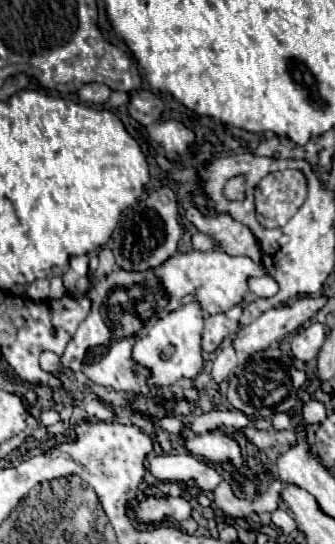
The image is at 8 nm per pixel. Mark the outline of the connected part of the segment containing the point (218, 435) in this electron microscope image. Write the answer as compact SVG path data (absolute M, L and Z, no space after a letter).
M219 429L207 433L195 433L193 437L183 437L183 445L191 455L203 457L211 463L231 463L241 475L245 473L243 471L245 457L241 445Z

